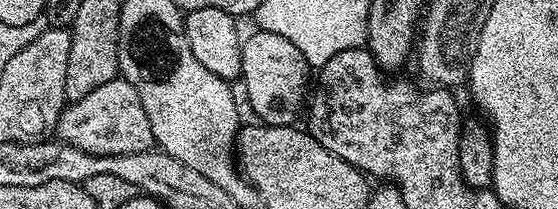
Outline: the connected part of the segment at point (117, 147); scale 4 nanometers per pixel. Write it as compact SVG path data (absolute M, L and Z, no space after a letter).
M120 76L107 80L107 84L99 84L95 92L87 92L87 96L69 102L60 114L55 134L60 141L95 156L123 156L152 150L155 146L151 120L147 120L139 92Z

